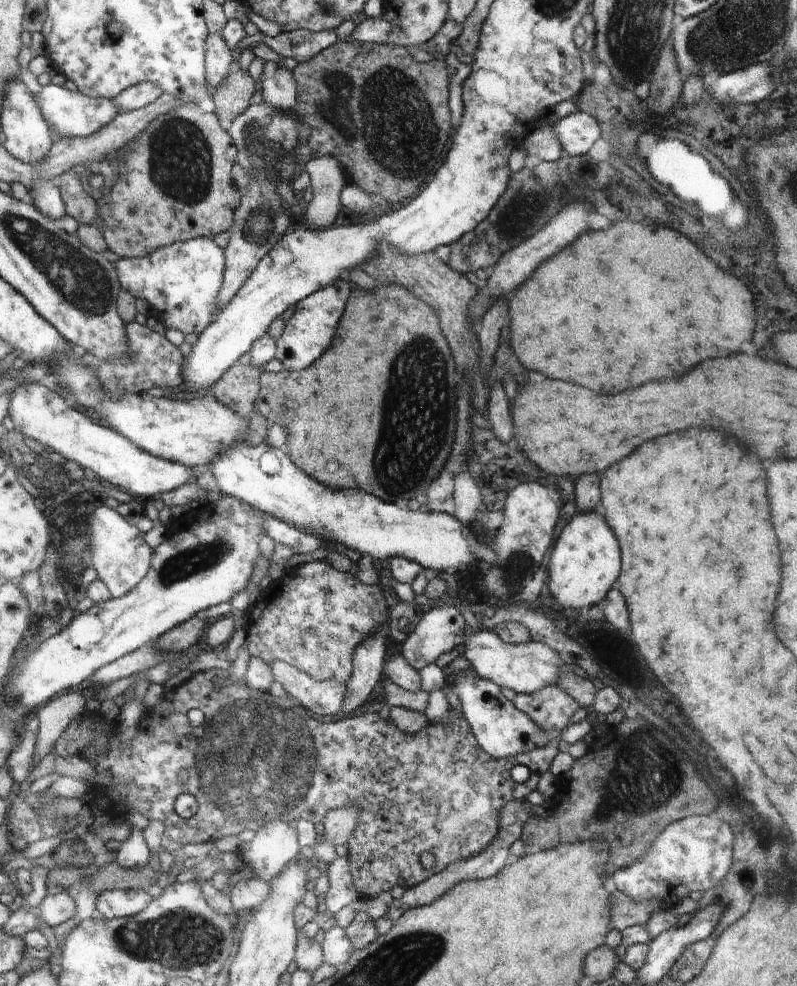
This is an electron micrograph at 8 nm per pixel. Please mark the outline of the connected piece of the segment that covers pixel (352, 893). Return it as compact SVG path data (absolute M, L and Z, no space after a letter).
M338 857L328 869L329 888L325 894L324 908L336 914L360 896L353 883L353 876L347 857Z

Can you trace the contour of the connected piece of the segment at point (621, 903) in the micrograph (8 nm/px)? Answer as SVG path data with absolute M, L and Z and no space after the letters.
M615 891L613 897L613 911L610 914L609 928L623 931L634 925L645 925L651 914L663 909L660 901L637 903L626 893Z

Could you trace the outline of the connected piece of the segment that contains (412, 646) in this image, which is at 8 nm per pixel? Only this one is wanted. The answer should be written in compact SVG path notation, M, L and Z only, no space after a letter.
M453 605L423 608L415 631L403 642L402 654L420 670L463 641L464 626L462 614Z

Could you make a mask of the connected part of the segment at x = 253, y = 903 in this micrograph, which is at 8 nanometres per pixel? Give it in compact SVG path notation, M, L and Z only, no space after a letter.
M260 878L241 879L231 886L229 898L235 914L242 915L255 909L269 898L271 884Z

